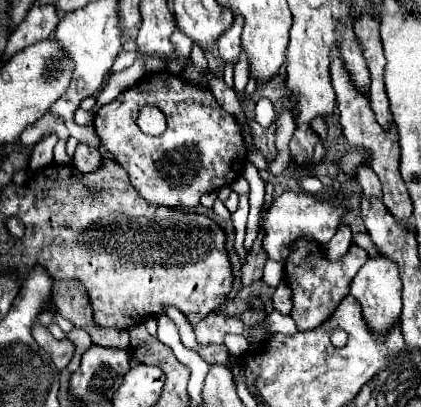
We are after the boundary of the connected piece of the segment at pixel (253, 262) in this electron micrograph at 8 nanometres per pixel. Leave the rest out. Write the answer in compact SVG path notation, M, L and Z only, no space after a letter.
M261 230L257 240L253 242L253 248L251 248L251 254L247 258L247 262L243 264L241 268L241 278L243 278L243 284L249 286L253 282L257 282L261 278L261 272L263 272L263 266L267 262L267 252L263 250L263 238L265 238L265 232Z

